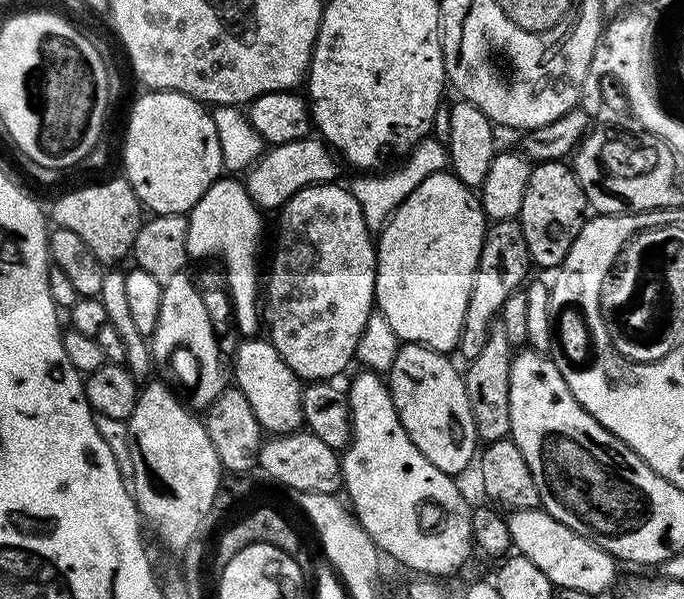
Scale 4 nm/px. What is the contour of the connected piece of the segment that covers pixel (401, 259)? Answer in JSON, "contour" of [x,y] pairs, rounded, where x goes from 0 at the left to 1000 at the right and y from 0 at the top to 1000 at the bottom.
{"contour":[[[659,285],[629,290],[588,336],[550,401],[550,506],[548,513],[570,538],[576,558],[599,574],[620,574],[636,588],[659,589],[671,576],[678,549],[681,511],[693,477],[696,446],[708,409],[711,362],[697,322]]]}

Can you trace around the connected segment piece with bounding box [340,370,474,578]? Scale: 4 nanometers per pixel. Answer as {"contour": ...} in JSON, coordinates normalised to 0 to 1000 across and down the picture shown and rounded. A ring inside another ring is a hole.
{"contour":[[[537,618],[522,619],[522,628],[516,631],[515,643],[507,643],[506,659],[509,663],[509,676],[515,686],[515,735],[509,746],[501,750],[500,766],[497,770],[497,790],[503,793],[501,820],[509,820],[507,833],[512,836],[513,853],[518,856],[526,876],[535,885],[535,891],[541,891],[541,898],[550,913],[556,917],[563,930],[575,928],[585,942],[592,942],[596,948],[604,948],[604,957],[618,958],[626,965],[649,965],[654,955],[667,955],[684,935],[684,927],[692,927],[693,910],[690,905],[690,886],[687,885],[687,858],[690,848],[687,841],[678,836],[678,828],[673,823],[673,815],[667,810],[668,803],[662,796],[654,795],[646,785],[640,785],[640,778],[635,778],[617,758],[617,751],[611,751],[611,745],[605,745],[605,738],[599,738],[599,731],[594,725],[594,718],[588,711],[588,705],[582,698],[582,684],[576,684],[576,671],[573,659],[567,649],[563,629],[554,621],[541,621]]]}

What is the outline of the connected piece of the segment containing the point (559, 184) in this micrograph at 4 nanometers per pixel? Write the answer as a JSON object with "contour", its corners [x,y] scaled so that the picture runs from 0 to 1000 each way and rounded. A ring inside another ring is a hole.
{"contour":[[[798,267],[785,272],[775,290],[775,311],[769,311],[769,331],[763,331],[763,351],[757,372],[769,397],[772,431],[789,447],[817,449],[819,439],[833,424],[839,397],[857,366],[857,336],[845,297],[825,267]]]}

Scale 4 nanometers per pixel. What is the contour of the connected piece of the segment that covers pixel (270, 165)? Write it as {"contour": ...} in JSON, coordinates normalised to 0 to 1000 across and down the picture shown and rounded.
{"contour":[[[446,230],[393,245],[380,265],[361,282],[360,312],[368,336],[382,351],[408,351],[436,317],[455,307],[484,307],[500,282],[490,254],[466,230]]]}

